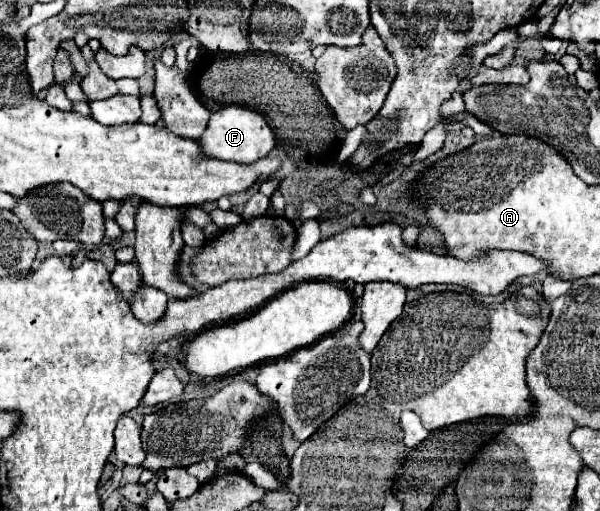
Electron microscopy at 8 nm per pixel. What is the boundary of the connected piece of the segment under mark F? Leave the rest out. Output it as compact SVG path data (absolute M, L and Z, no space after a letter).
M223 106L211 114L209 126L199 138L201 150L211 158L233 160L233 162L255 162L265 158L275 148L275 132L257 110L243 106Z

